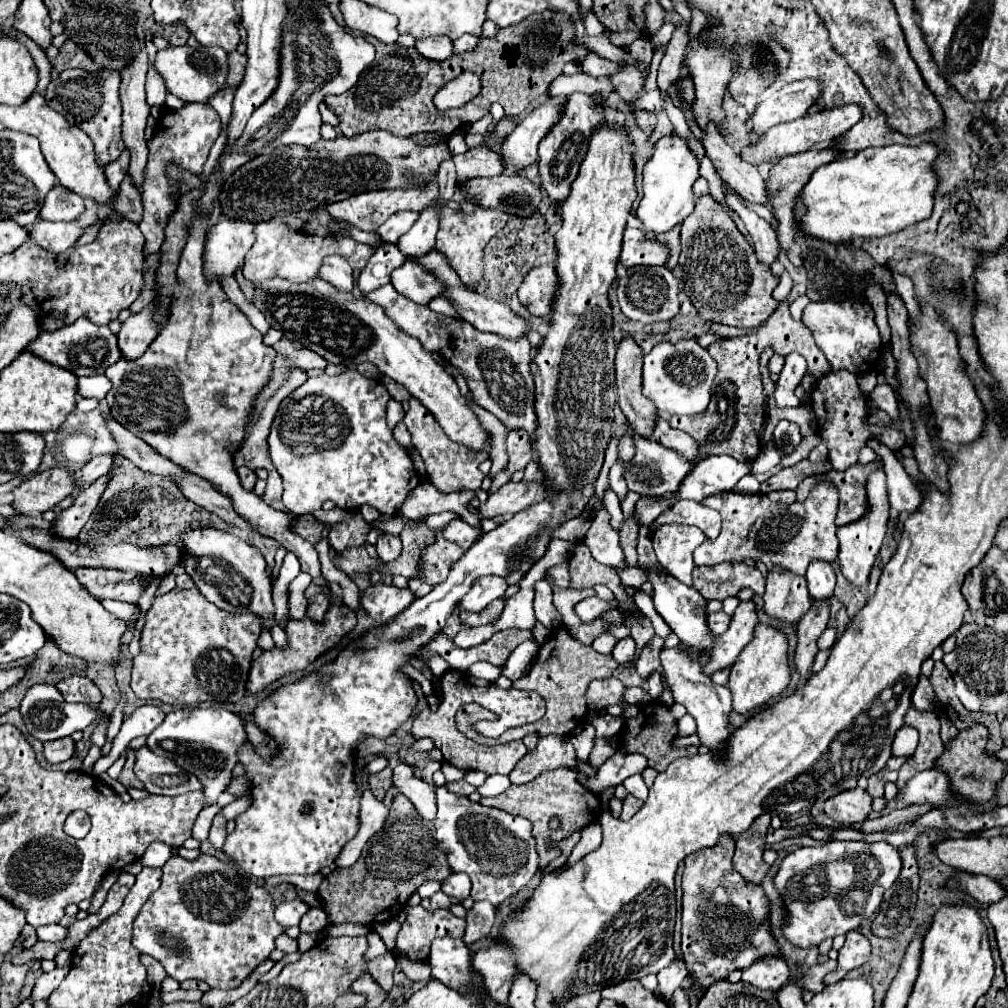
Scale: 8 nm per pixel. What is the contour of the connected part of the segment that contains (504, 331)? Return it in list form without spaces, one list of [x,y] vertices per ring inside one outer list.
[[[429,252],[427,256],[423,256],[423,260],[419,260],[421,264],[427,264],[427,268],[435,268],[435,272],[439,272],[439,276],[443,276],[443,280],[447,280],[447,284],[451,284],[451,304],[455,306],[455,310],[459,312],[459,316],[463,316],[463,320],[467,320],[471,326],[475,326],[481,332],[493,332],[501,338],[507,340],[519,340],[523,338],[531,326],[527,324],[525,318],[521,318],[519,314],[515,314],[507,304],[495,302],[491,298],[485,298],[477,292],[467,292],[467,288],[463,288],[463,284],[459,284],[459,278],[455,276],[455,272],[451,272],[451,268],[447,268],[447,262],[443,260],[443,256],[439,256],[439,252]]]

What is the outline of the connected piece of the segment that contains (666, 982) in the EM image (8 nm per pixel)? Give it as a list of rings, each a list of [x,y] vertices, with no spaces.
[[[681,958],[675,960],[675,964],[663,968],[659,974],[657,974],[657,988],[655,988],[655,994],[661,998],[661,1000],[669,1000],[673,990],[683,986],[685,984],[685,978],[687,978],[687,970],[683,968],[683,962]]]

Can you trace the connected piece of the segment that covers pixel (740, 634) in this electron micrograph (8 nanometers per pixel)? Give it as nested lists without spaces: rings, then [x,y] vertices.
[[[753,600],[739,602],[739,606],[737,606],[737,610],[735,610],[735,614],[733,614],[733,620],[731,620],[729,630],[727,630],[723,636],[715,636],[715,644],[713,644],[711,656],[701,656],[701,654],[697,652],[697,656],[699,656],[699,660],[701,660],[701,666],[703,666],[703,672],[705,672],[707,676],[711,676],[713,672],[717,672],[717,670],[721,670],[721,668],[733,664],[735,658],[741,654],[741,650],[753,640],[753,630],[755,630],[755,626],[757,626],[755,602],[753,602]]]

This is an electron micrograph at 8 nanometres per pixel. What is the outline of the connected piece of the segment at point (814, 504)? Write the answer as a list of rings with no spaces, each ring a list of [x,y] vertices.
[[[819,482],[819,484],[813,488],[811,496],[809,496],[805,502],[781,504],[781,502],[771,502],[765,494],[737,494],[737,492],[721,492],[719,496],[707,496],[707,498],[703,500],[703,504],[705,504],[705,506],[709,506],[709,508],[715,508],[717,512],[721,512],[721,516],[723,516],[723,530],[721,530],[719,538],[715,538],[715,540],[707,540],[707,542],[703,542],[703,544],[695,550],[695,566],[713,566],[713,564],[719,564],[719,562],[743,562],[745,558],[755,560],[755,558],[759,556],[759,560],[767,566],[767,570],[771,570],[775,564],[779,564],[779,566],[783,566],[783,568],[787,568],[787,570],[791,570],[791,572],[799,572],[799,574],[803,576],[803,572],[807,570],[807,564],[809,564],[811,560],[827,560],[827,562],[833,562],[833,560],[837,558],[837,536],[835,536],[837,526],[835,526],[835,514],[837,514],[839,494],[835,492],[835,486],[833,486],[833,484],[829,484],[829,482]]]

